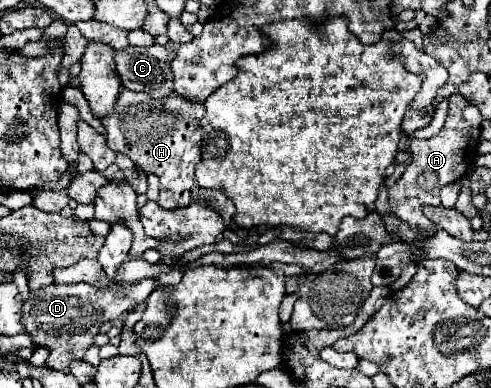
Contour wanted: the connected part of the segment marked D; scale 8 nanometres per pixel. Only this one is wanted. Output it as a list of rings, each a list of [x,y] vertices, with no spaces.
[[[141,280],[125,288],[93,288],[89,284],[71,284],[71,286],[45,286],[31,290],[29,298],[23,302],[23,330],[33,338],[37,348],[49,348],[49,358],[45,366],[61,372],[69,372],[73,360],[83,360],[89,346],[93,346],[95,336],[103,322],[117,320],[131,306],[139,306],[155,290],[155,280]]]

